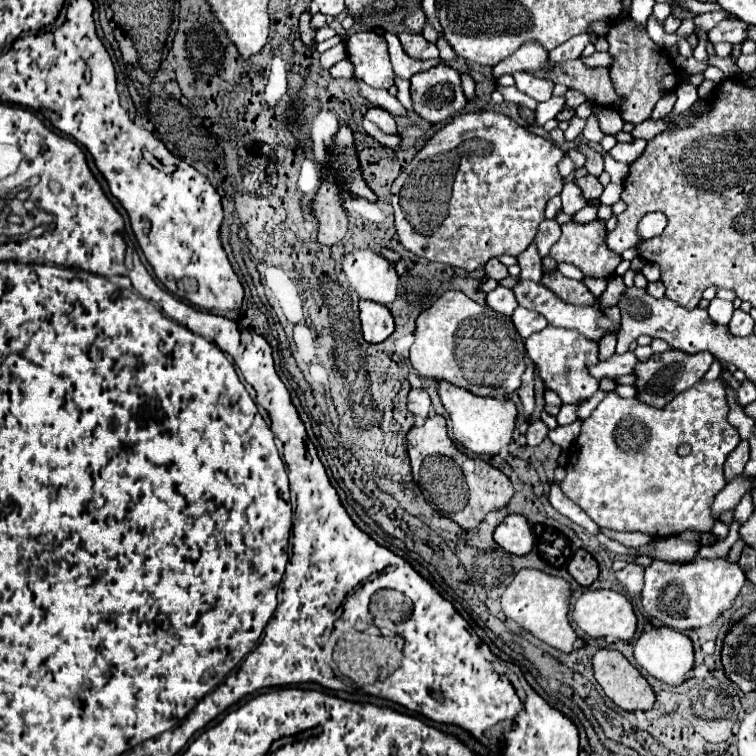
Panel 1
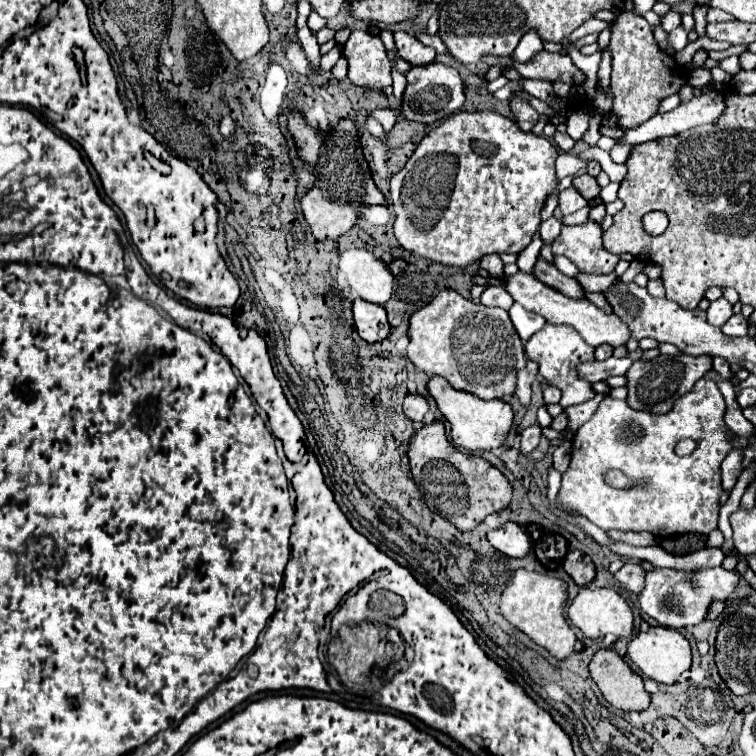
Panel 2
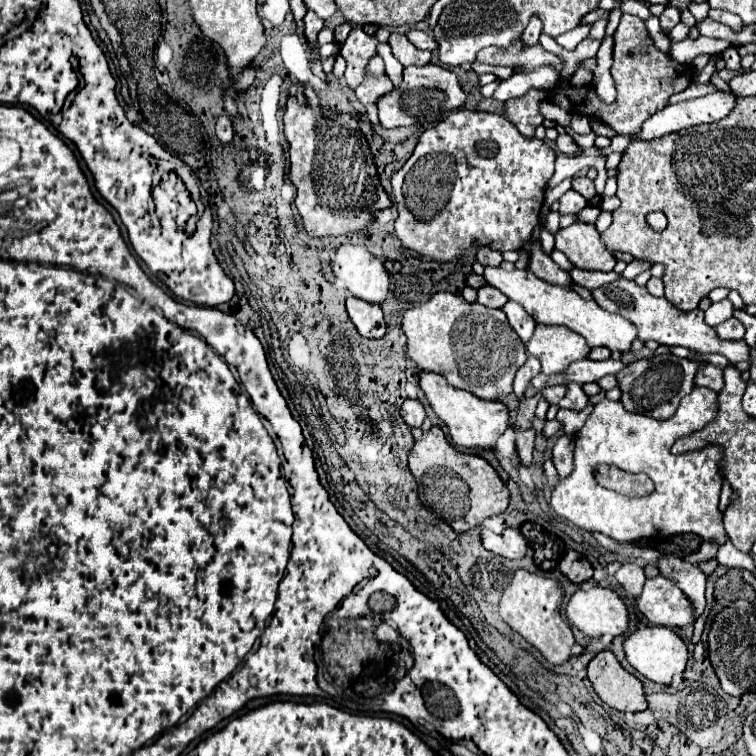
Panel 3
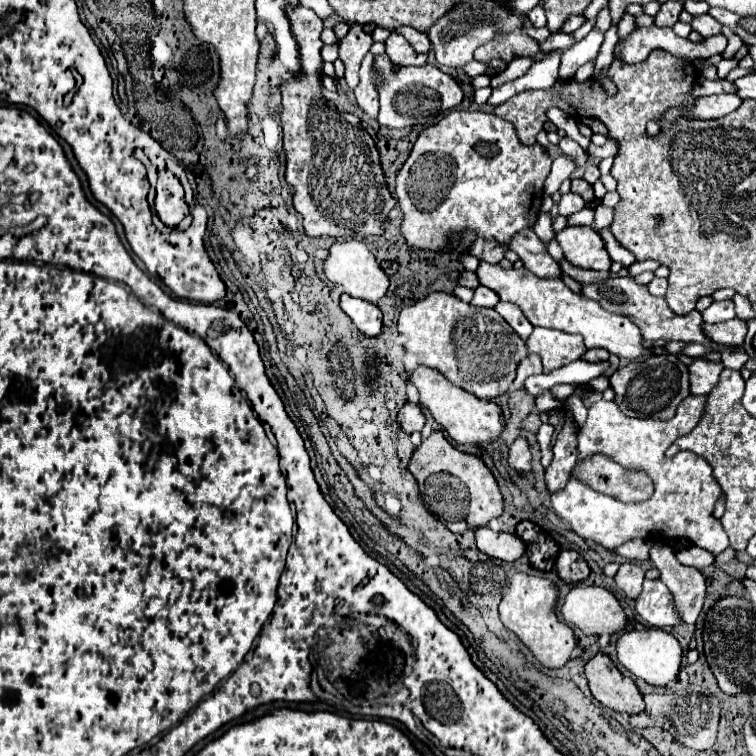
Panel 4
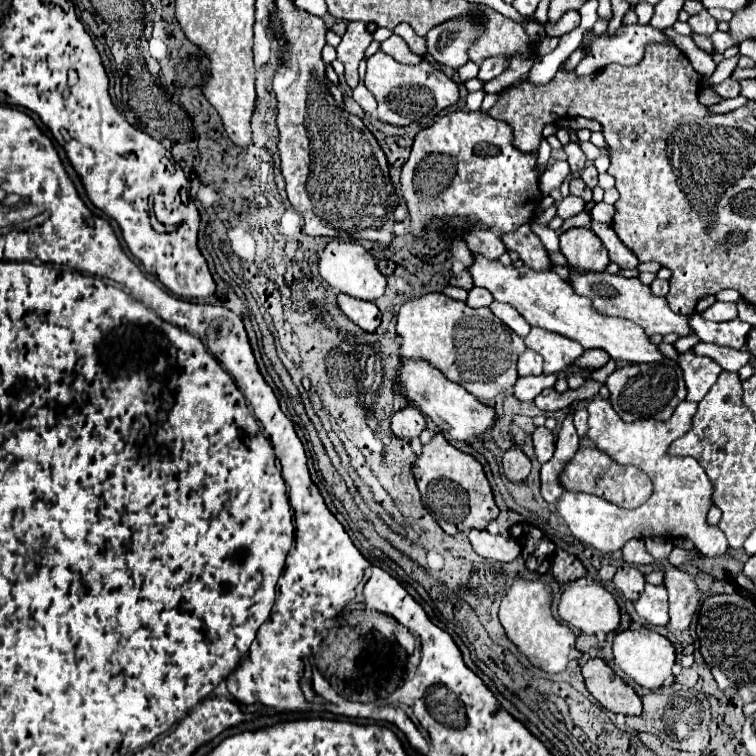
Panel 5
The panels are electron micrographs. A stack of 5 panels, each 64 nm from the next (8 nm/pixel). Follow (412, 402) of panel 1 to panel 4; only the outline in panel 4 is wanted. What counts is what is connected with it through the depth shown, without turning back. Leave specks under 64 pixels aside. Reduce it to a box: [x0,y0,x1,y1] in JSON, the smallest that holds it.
[398,404,424,434]

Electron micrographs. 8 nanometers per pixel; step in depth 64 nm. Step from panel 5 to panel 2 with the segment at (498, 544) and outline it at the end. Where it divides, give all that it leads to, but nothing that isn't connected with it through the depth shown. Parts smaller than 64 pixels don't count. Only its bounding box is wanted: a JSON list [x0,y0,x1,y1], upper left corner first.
[488,522,532,558]

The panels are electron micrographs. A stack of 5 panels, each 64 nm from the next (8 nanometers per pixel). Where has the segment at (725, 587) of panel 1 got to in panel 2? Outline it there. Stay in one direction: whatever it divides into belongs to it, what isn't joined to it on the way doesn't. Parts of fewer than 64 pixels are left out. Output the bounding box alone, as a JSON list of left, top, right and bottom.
[638,568,738,630]

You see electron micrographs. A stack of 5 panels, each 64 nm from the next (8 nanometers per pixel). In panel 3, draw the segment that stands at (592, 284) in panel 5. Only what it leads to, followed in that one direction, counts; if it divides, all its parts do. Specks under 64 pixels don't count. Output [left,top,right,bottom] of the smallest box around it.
[592,276,750,362]

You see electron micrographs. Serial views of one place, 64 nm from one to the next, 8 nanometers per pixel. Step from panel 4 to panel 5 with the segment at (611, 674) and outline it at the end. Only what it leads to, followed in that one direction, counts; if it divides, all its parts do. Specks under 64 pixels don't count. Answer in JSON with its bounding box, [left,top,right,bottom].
[582,658,642,716]

